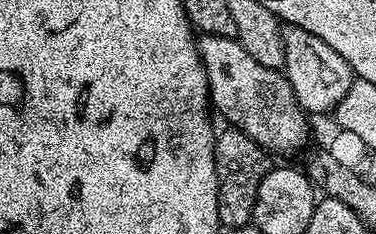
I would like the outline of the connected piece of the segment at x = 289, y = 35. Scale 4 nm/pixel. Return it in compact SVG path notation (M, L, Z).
M293 24L283 25L282 39L286 61L284 73L303 110L310 116L334 112L352 83L352 71L344 56L340 56L336 48L324 44L324 40L312 36L312 32Z

